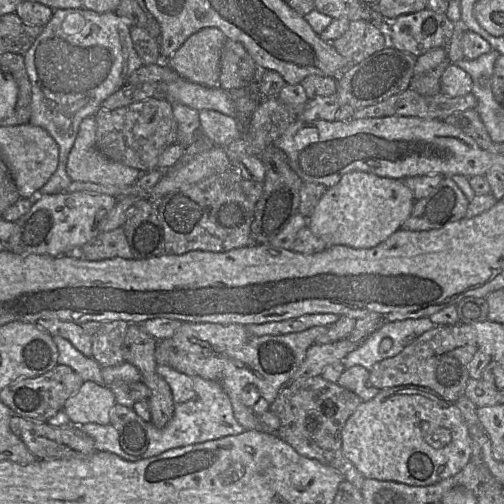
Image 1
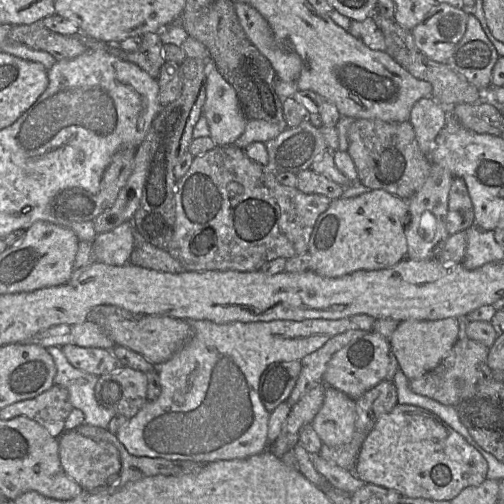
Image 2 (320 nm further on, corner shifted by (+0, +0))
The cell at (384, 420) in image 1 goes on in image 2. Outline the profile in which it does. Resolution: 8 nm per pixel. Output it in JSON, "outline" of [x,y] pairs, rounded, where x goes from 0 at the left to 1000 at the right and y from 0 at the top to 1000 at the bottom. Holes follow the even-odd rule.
{"outline":[[[788,802],[772,819],[758,823],[742,843],[740,851],[726,865],[712,893],[708,915],[702,929],[702,940],[724,960],[742,960],[762,968],[782,970],[810,988],[841,988],[861,994],[895,994],[919,970],[935,964],[948,964],[966,950],[968,921],[958,905],[938,889],[927,875],[885,837],[865,821],[819,804]]]}

